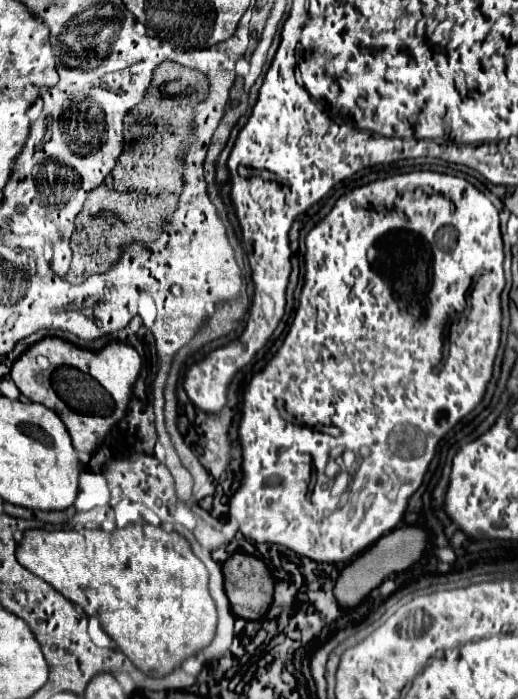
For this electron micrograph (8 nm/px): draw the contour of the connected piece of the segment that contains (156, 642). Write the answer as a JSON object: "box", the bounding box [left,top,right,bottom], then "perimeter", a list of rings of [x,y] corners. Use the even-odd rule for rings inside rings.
{"box":[16,522,216,676],"perimeter":[[[140,522],[140,524],[128,524],[126,528],[116,528],[112,532],[104,532],[104,530],[26,530],[24,532],[24,540],[20,542],[18,550],[16,550],[16,558],[18,562],[30,570],[32,574],[36,574],[38,578],[42,578],[44,582],[52,584],[52,588],[56,588],[64,598],[68,598],[72,604],[78,604],[86,616],[94,616],[98,618],[102,630],[118,644],[118,650],[126,654],[126,658],[144,674],[148,676],[164,676],[170,674],[174,668],[178,668],[186,658],[198,654],[200,650],[204,650],[206,646],[210,646],[212,638],[216,636],[216,606],[212,602],[212,596],[208,594],[208,570],[206,566],[194,556],[194,552],[190,550],[190,544],[186,542],[186,538],[182,538],[178,532],[168,530],[164,526],[152,526],[148,522]]]}

